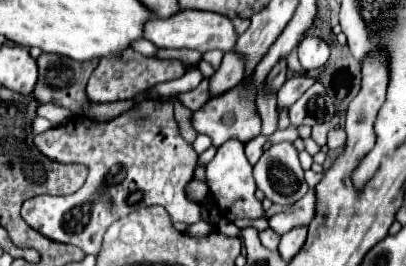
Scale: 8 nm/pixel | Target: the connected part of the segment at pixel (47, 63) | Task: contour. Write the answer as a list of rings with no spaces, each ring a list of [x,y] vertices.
[[[41,54],[37,58],[39,64],[39,80],[35,86],[35,98],[39,98],[39,104],[47,104],[47,102],[55,102],[57,106],[69,108],[73,114],[79,114],[85,108],[85,116],[91,116],[91,120],[111,120],[117,114],[113,114],[113,104],[93,104],[87,100],[85,94],[85,86],[87,80],[91,76],[91,72],[95,70],[97,62],[75,62],[71,58],[63,58],[59,54]]]

